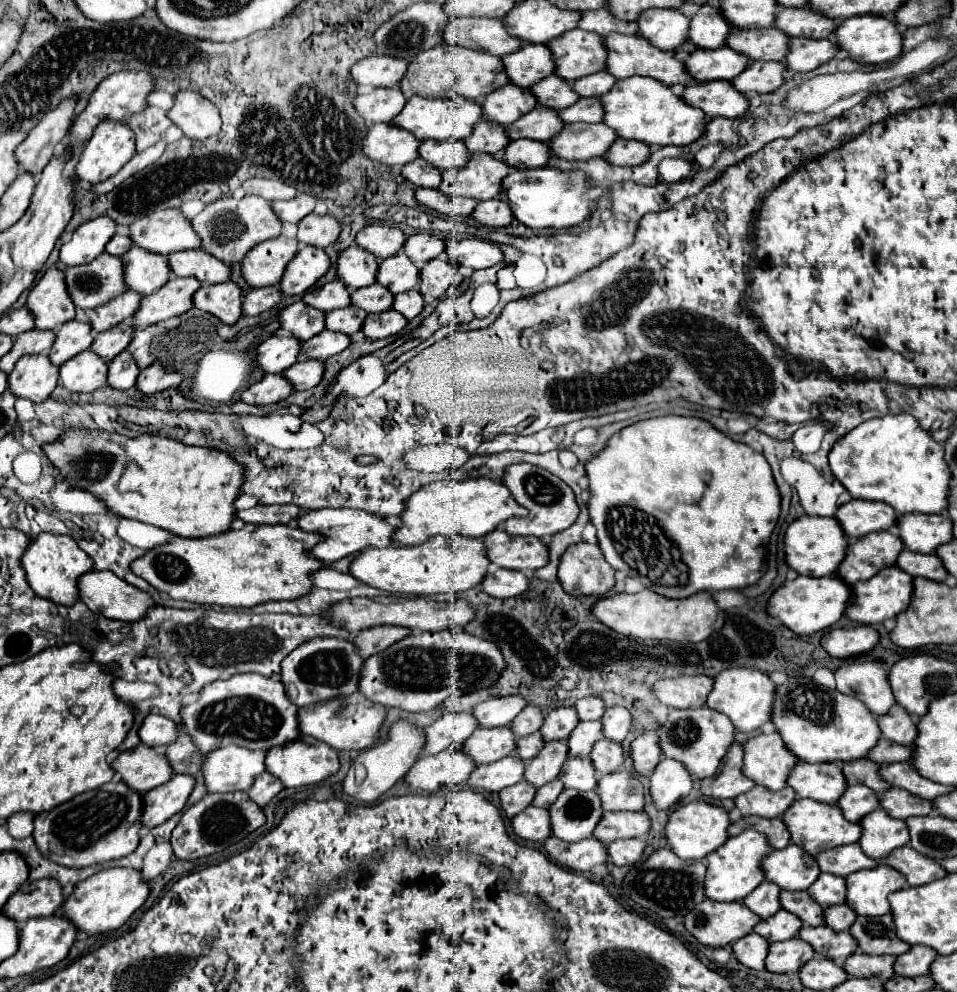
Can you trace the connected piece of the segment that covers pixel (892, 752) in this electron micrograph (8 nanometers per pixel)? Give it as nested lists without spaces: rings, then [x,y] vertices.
[[[880,739],[878,745],[868,753],[868,759],[880,765],[888,765],[888,763],[902,761],[902,759],[890,759],[890,757],[910,757],[910,755],[912,755],[912,747],[896,745],[896,743],[890,743],[888,739]]]

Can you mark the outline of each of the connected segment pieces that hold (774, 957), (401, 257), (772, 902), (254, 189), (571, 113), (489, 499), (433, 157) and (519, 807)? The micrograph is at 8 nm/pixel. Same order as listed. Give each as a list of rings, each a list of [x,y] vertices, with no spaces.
[[[788,939],[780,943],[770,945],[770,953],[766,959],[766,969],[772,973],[788,973],[788,971],[800,971],[804,963],[808,963],[816,953],[808,943],[802,939]]]
[[[398,253],[398,255],[382,261],[376,281],[380,285],[388,287],[394,295],[398,295],[402,291],[410,291],[410,289],[418,287],[420,269],[404,253]]]
[[[764,881],[748,897],[744,897],[742,903],[750,907],[762,919],[768,919],[772,913],[782,909],[780,907],[780,887],[776,887],[776,883]]]
[[[248,179],[242,189],[246,195],[260,195],[266,201],[276,201],[276,199],[292,199],[296,197],[296,187],[280,183],[278,179]]]
[[[582,97],[572,107],[562,109],[560,119],[564,119],[564,123],[600,123],[604,119],[604,105],[600,103],[600,97]]]
[[[466,479],[466,481],[434,481],[412,493],[404,511],[400,513],[402,523],[394,533],[394,543],[398,545],[420,545],[434,535],[464,535],[464,537],[484,537],[486,533],[500,527],[510,517],[524,517],[526,511],[520,507],[502,483],[492,479]]]
[[[422,141],[418,149],[420,157],[440,171],[446,169],[460,169],[464,163],[468,163],[468,147],[464,147],[462,141]]]
[[[516,783],[512,787],[506,787],[500,791],[500,801],[508,817],[516,817],[520,811],[524,811],[528,805],[532,805],[536,795],[536,789],[530,783]]]

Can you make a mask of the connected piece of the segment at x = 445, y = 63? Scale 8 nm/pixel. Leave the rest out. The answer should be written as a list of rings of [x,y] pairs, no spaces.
[[[438,45],[428,51],[416,55],[400,81],[402,91],[414,91],[420,97],[446,97],[446,95],[462,95],[474,101],[482,101],[488,93],[498,87],[508,85],[510,79],[504,71],[504,63],[500,57],[484,55],[482,51],[472,51],[460,45]]]

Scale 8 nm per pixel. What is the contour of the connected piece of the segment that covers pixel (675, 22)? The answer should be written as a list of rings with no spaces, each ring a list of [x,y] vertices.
[[[648,9],[644,15],[638,17],[638,35],[644,35],[652,45],[656,45],[662,51],[674,51],[688,39],[688,27],[690,19],[682,15],[678,9]]]

